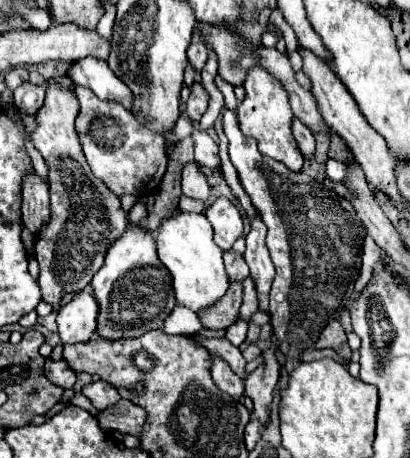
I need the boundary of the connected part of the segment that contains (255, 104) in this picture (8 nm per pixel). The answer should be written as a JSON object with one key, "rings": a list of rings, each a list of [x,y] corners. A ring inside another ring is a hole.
{"rings":[[[251,67],[249,75],[243,81],[243,87],[245,87],[245,99],[237,107],[239,129],[243,131],[243,135],[253,137],[263,155],[267,155],[275,161],[281,161],[293,172],[301,171],[305,159],[291,133],[293,111],[289,107],[289,95],[281,87],[281,81],[277,81],[273,75],[269,75],[269,71],[265,71],[265,67]]]}

